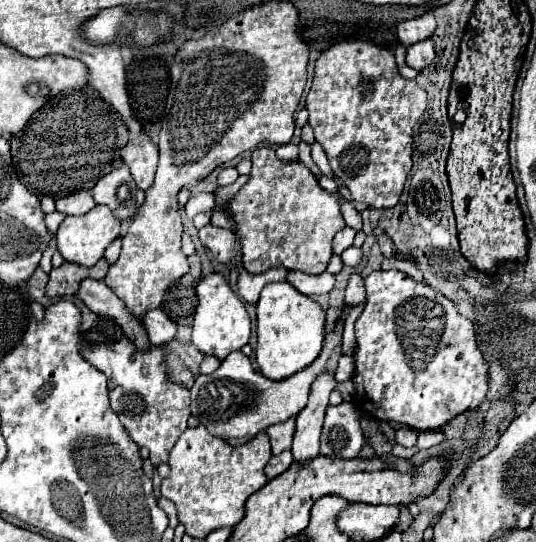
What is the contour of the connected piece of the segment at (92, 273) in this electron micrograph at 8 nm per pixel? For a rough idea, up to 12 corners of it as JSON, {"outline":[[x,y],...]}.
{"outline":[[64,261],[50,271],[48,297],[74,295],[80,281],[104,279],[108,261],[94,267]]}

